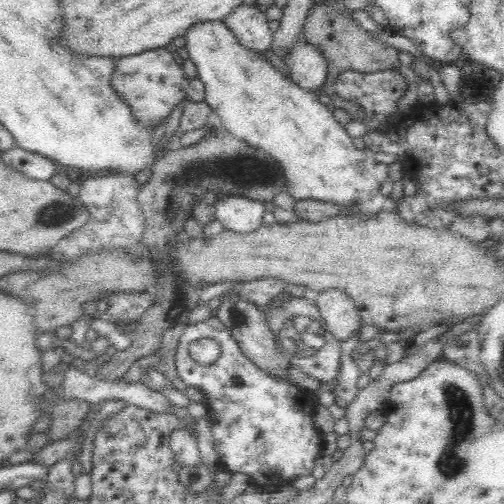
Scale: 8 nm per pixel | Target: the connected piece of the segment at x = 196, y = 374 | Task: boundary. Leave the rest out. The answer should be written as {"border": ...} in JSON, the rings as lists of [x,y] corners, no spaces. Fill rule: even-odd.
{"border":[[[216,315],[188,324],[180,337],[175,354],[177,375],[189,387],[196,387],[204,393],[207,414],[210,416],[210,430],[214,450],[218,453],[218,463],[221,468],[232,474],[246,474],[256,486],[269,490],[288,483],[292,478],[308,476],[314,468],[314,462],[321,456],[324,445],[323,434],[314,426],[314,416],[317,401],[306,389],[294,386],[284,377],[274,378],[267,371],[258,368],[240,349],[238,341],[232,337],[228,327]],[[200,338],[212,338],[220,346],[220,354],[212,364],[202,365],[190,357],[188,346]]]}

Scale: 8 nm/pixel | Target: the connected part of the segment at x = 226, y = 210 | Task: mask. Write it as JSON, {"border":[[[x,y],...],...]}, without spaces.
{"border":[[[222,195],[214,204],[215,218],[224,229],[239,234],[254,232],[262,223],[264,202],[242,196]]]}

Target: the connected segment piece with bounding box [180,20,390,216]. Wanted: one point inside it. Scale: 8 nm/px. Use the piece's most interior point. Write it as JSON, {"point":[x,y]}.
{"point":[257,104]}

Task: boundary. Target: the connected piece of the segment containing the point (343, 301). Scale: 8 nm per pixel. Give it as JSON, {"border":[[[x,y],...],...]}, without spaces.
{"border":[[[322,290],[317,299],[318,315],[324,318],[327,329],[339,342],[356,336],[364,325],[356,305],[345,292]]]}

